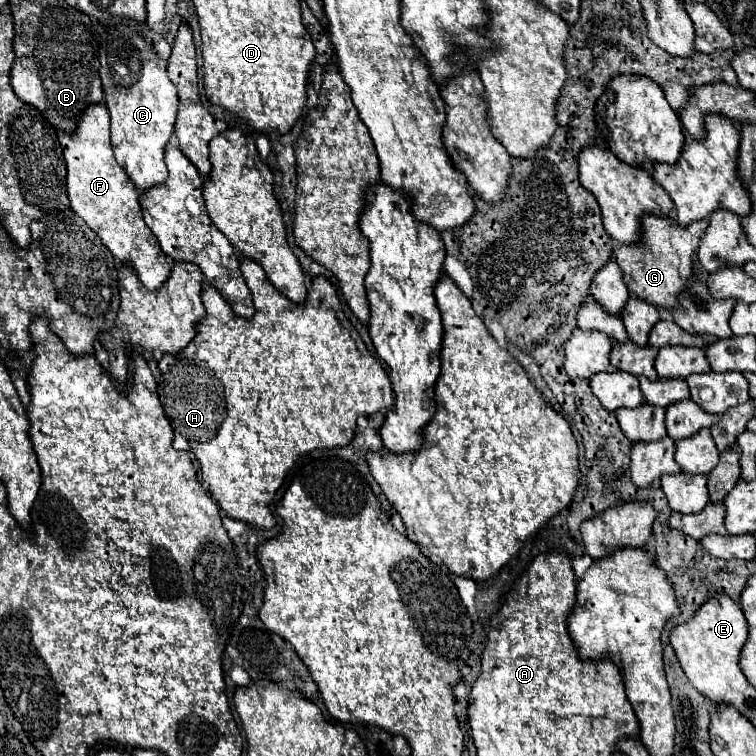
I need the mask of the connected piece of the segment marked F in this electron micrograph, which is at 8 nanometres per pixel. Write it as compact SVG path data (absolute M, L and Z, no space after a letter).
M93 105L85 109L77 131L73 135L59 133L59 143L63 147L63 157L67 163L67 195L71 209L99 235L115 259L119 259L123 265L129 265L147 289L157 291L169 279L171 265L161 251L157 237L143 221L135 185L129 181L127 173L113 157L107 107Z

